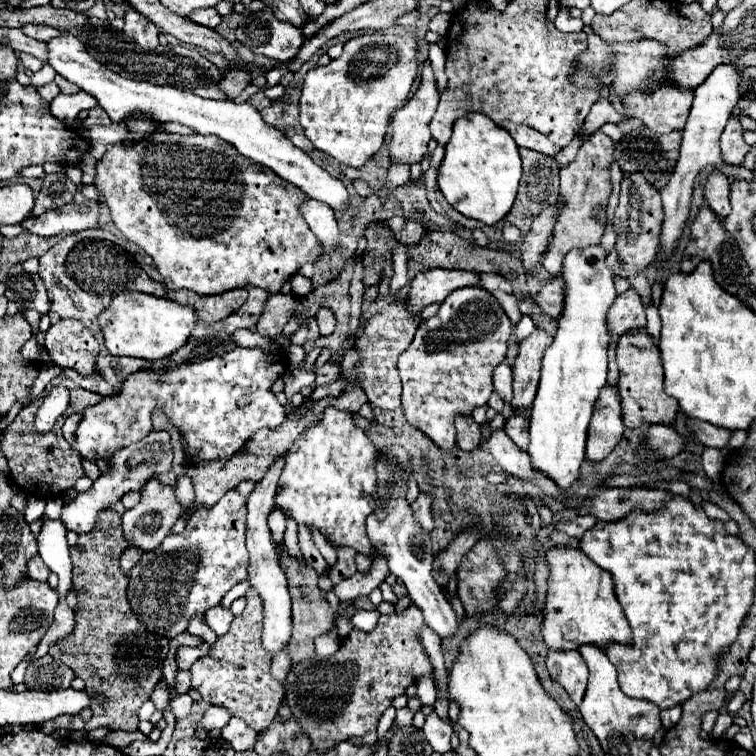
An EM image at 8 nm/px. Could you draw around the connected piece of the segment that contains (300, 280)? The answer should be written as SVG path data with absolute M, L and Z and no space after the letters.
M295 274L293 280L295 280L295 296L303 298L303 296L307 296L307 294L313 292L313 282L311 282L311 278L305 278L305 276L301 276L301 274Z

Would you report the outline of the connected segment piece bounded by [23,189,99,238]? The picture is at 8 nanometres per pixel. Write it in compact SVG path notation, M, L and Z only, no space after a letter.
M77 189L71 204L61 206L57 210L47 210L41 216L29 216L23 222L23 228L31 234L49 238L61 232L77 232L83 228L95 228L97 216L99 216L97 204L85 198Z

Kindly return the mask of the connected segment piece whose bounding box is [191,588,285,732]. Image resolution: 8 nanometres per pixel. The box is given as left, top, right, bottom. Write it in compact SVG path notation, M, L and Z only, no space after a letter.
M249 588L245 598L247 606L243 614L235 616L229 632L217 636L217 640L209 644L207 654L193 662L191 688L195 688L205 702L229 708L233 716L243 718L245 722L249 722L249 726L261 732L277 716L285 690L283 684L271 676L271 654L261 644L263 600L255 588Z

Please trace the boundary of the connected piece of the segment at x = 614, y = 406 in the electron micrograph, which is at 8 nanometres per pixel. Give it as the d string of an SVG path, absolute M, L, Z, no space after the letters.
M605 386L593 408L585 458L591 464L605 460L623 438L623 432L625 426L621 420L621 402L617 398L617 388Z

